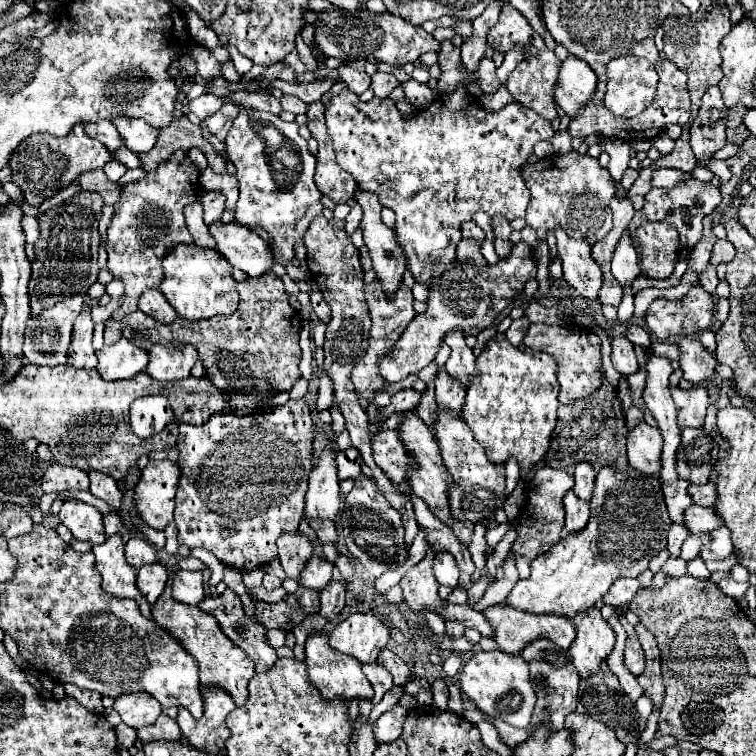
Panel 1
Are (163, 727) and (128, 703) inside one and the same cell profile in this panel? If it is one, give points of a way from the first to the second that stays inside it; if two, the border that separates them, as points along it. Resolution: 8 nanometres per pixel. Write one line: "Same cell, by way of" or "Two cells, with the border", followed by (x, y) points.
Two cells, with the border (137, 729), (153, 724), (161, 715)

